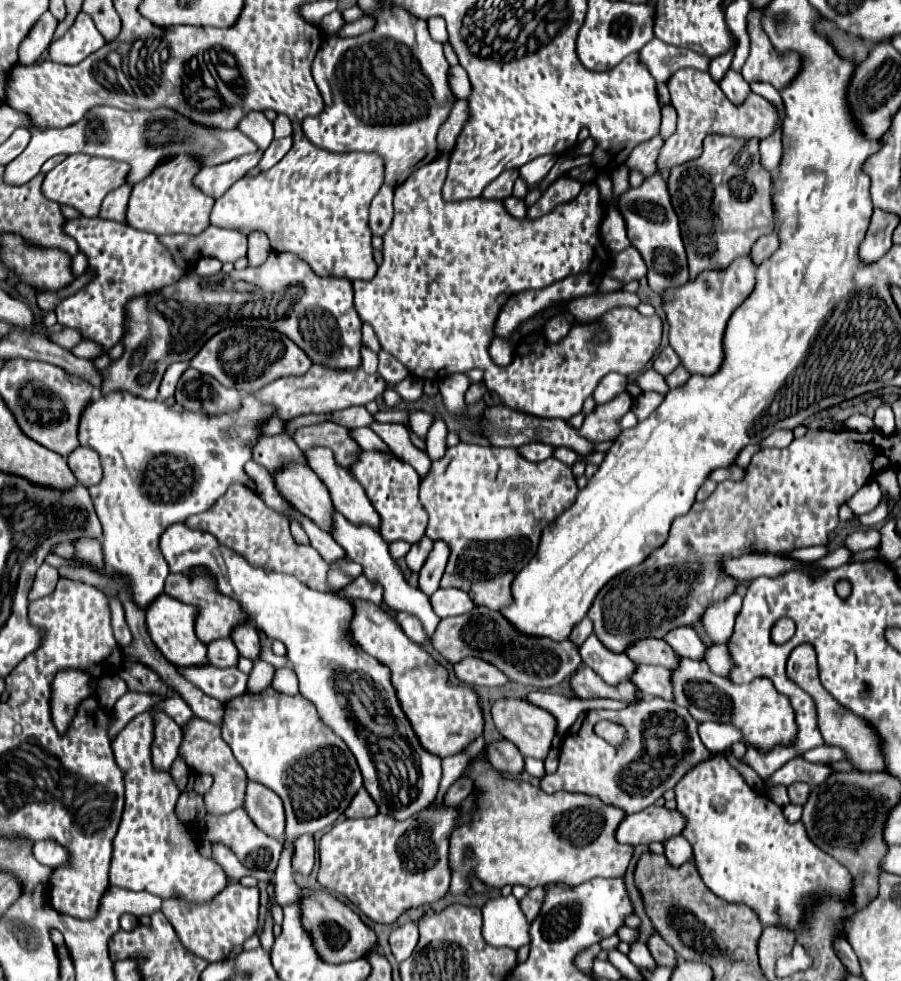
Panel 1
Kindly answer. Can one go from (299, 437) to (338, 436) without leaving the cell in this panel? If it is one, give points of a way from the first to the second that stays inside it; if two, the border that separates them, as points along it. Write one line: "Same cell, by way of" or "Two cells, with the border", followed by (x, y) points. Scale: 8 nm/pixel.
Same cell, by way of (318, 438)

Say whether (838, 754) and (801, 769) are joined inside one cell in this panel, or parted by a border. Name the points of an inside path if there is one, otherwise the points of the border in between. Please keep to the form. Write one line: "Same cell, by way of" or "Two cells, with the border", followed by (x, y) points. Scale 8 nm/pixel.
Two cells, with the border (801, 757), (804, 760), (807, 760), (808, 762), (813, 762), (814, 764), (826, 764)

